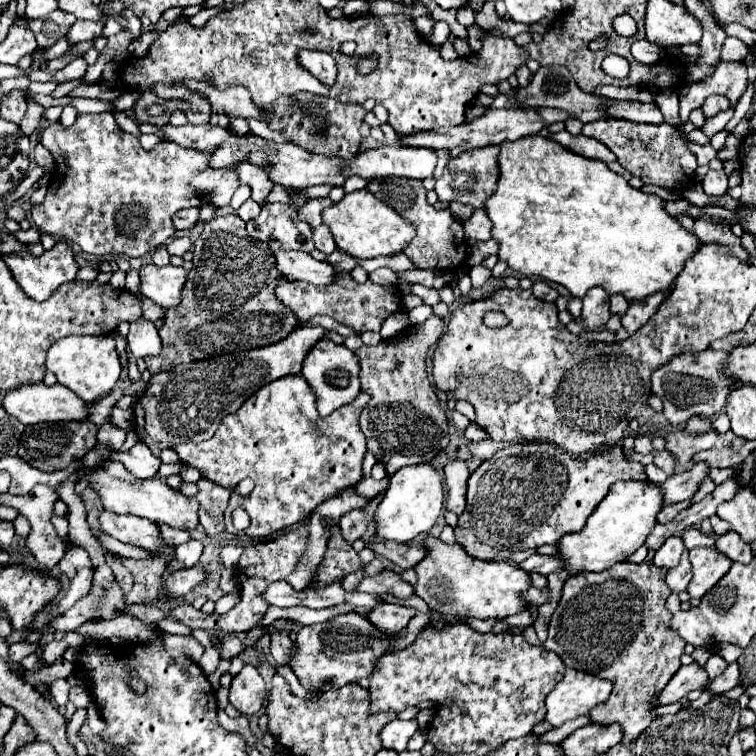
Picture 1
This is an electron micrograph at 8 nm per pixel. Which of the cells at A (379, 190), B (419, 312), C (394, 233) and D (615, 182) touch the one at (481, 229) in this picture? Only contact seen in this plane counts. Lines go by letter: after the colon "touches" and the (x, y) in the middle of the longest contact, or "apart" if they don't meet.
A: touches (463, 233)
B: apart
C: apart
D: touches (490, 221)

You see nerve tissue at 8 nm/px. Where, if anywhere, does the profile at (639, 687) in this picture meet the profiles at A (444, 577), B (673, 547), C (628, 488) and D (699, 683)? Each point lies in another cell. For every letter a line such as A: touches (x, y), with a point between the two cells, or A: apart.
A: apart
B: touches (655, 565)
C: touches (598, 571)
D: touches (666, 684)

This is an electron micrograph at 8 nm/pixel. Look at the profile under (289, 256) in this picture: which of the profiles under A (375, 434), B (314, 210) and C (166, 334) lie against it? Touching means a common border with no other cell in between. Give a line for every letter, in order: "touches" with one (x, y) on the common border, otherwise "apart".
A: apart
B: apart
C: touches (276, 265)

